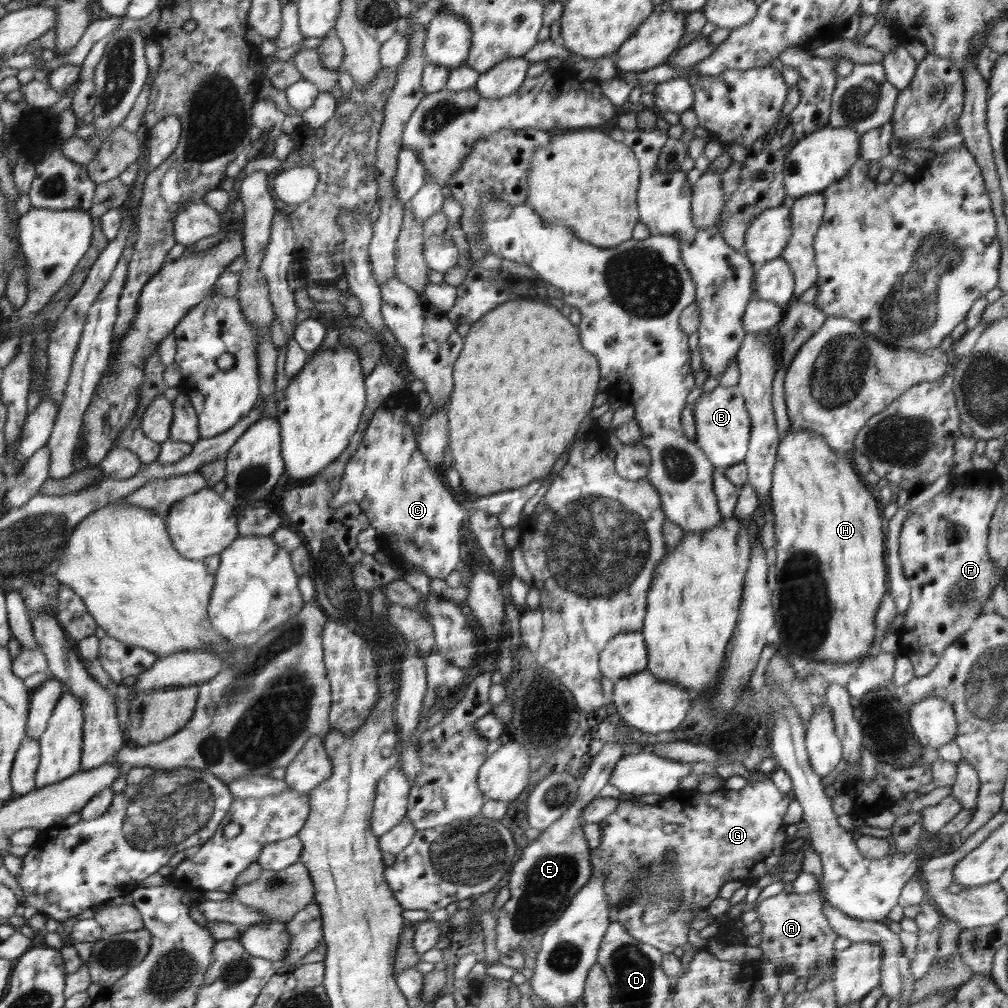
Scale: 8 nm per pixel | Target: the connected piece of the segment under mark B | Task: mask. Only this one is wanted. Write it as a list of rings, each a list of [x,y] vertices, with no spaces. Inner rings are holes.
[[[718,386],[712,392],[703,393],[693,406],[697,442],[708,460],[718,469],[742,463],[747,453],[751,435],[751,420],[743,393],[738,386]]]

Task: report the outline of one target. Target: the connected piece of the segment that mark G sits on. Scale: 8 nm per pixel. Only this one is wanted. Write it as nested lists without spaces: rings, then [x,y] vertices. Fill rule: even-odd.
[[[770,778],[760,782],[749,781],[740,790],[720,788],[706,793],[697,789],[684,791],[678,788],[674,795],[664,795],[657,804],[646,804],[644,807],[634,805],[632,799],[625,799],[612,814],[598,822],[602,829],[602,838],[598,849],[591,854],[593,876],[604,876],[605,879],[604,892],[610,902],[611,922],[620,922],[636,940],[655,946],[660,952],[674,953],[674,950],[678,950],[676,946],[683,947],[688,942],[688,930],[694,916],[718,898],[718,892],[726,882],[738,880],[754,884],[774,866],[778,866],[777,870],[782,869],[782,874],[779,874],[782,881],[792,882],[802,870],[804,860],[804,857],[794,855],[792,861],[784,857],[797,846],[786,837],[787,825],[782,821],[792,800],[793,798],[788,796],[788,793],[783,793]],[[666,824],[678,824],[680,827],[674,833],[665,834],[662,828]],[[666,849],[673,850],[673,860],[665,858]],[[666,870],[672,870],[668,884],[674,883],[677,886],[675,892],[668,893],[669,899],[674,894],[678,896],[675,910],[673,914],[657,922],[656,926],[644,926],[642,915],[645,906],[652,903],[649,902],[652,899],[649,898],[651,888],[656,881],[663,879]]]

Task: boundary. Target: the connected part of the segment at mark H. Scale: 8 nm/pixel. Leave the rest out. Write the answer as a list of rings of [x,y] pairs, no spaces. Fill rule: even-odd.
[[[792,427],[785,435],[780,436],[777,446],[776,462],[773,466],[771,493],[769,494],[771,511],[775,516],[775,548],[776,560],[773,562],[776,569],[776,588],[771,591],[771,604],[775,623],[778,624],[780,636],[779,650],[786,656],[794,658],[799,664],[806,660],[830,661],[837,664],[852,664],[854,661],[864,660],[870,656],[868,651],[872,643],[878,639],[876,633],[876,614],[882,604],[887,590],[886,572],[888,567],[884,561],[884,532],[882,531],[881,504],[874,489],[870,488],[856,470],[849,454],[840,454],[828,446],[823,436],[812,431],[797,431]]]

